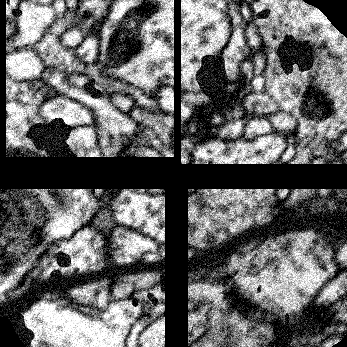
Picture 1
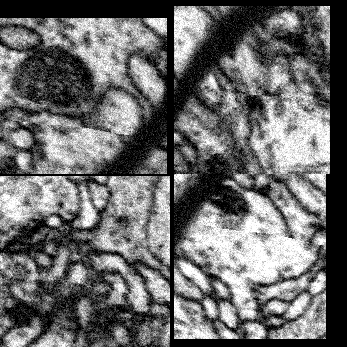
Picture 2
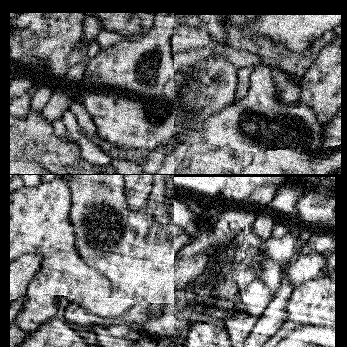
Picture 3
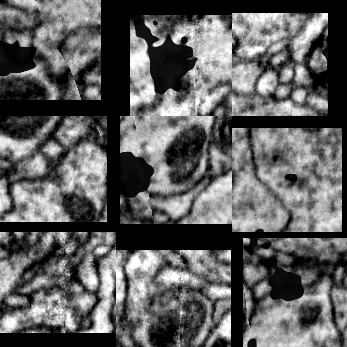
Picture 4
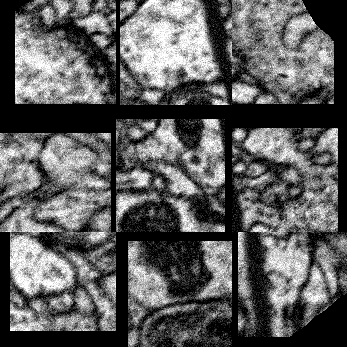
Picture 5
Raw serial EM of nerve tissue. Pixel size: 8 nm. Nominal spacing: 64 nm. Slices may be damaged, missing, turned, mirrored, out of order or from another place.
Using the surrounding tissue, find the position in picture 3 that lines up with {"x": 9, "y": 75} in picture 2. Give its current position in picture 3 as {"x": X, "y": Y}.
{"x": 96, "y": 185}

